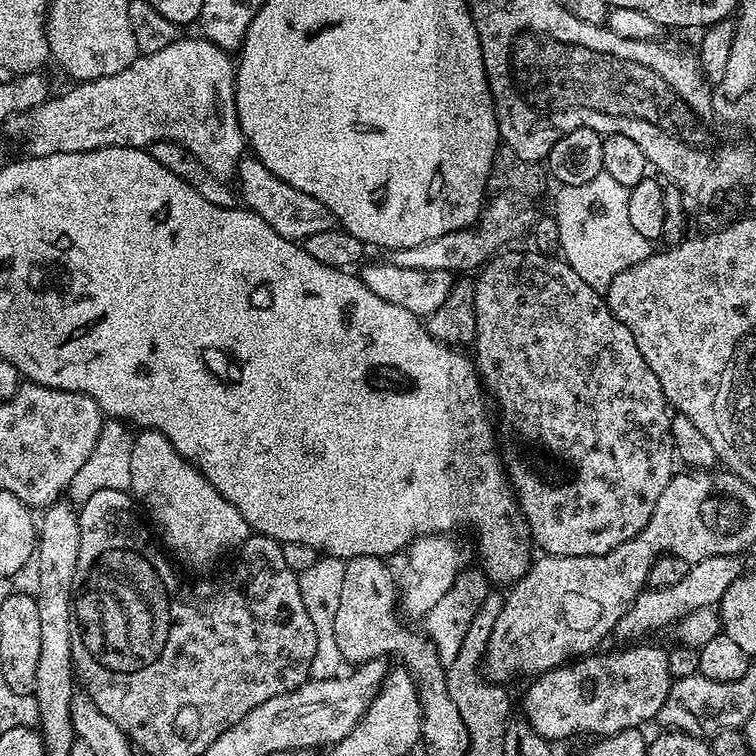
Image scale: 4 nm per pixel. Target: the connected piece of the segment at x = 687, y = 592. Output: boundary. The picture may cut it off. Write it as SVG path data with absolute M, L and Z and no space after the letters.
M743 555L734 556L711 556L695 561L689 567L686 578L682 582L676 582L674 586L666 588L648 588L641 592L640 597L633 602L630 610L616 624L615 635L621 636L624 642L636 642L647 632L660 632L663 628L671 629L689 612L697 612L703 608L711 608L719 605L722 594L730 590L730 586L738 577L745 575Z

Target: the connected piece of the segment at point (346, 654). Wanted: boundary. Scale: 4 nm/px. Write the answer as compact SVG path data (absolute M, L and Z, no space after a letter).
M355 556L345 563L342 595L338 597L338 614L334 614L334 642L338 644L341 661L348 666L359 666L387 657L384 648L396 644L398 616L392 613L392 604L398 600L398 584L392 581L392 572L378 556Z

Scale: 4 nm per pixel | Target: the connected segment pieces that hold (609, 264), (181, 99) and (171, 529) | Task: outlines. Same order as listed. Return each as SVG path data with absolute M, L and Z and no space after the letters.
M603 171L598 174L597 178L594 178L593 182L586 182L583 186L566 187L561 185L556 191L558 192L554 198L556 208L554 215L559 224L559 249L571 268L592 289L599 292L607 291L610 282L622 270L652 256L653 243L634 230L634 226L630 222L629 189L611 178L610 174Z
M179 38L158 53L137 56L133 64L118 74L77 83L72 86L76 88L61 96L53 95L37 108L9 116L3 121L2 128L10 139L24 143L28 156L78 154L99 148L144 150L159 140L173 140L186 151L192 152L194 158L198 158L202 166L210 170L210 174L217 176L221 182L228 182L235 177L246 152L244 132L236 113L236 69L233 57L231 60L228 56L231 55L225 49L206 39Z
M144 430L139 435L132 441L130 492L160 527L159 539L162 544L164 539L163 547L177 561L185 560L188 564L208 564L228 551L239 549L250 535L246 518L242 518L235 506L214 490L210 481L189 460L174 450L161 432Z

